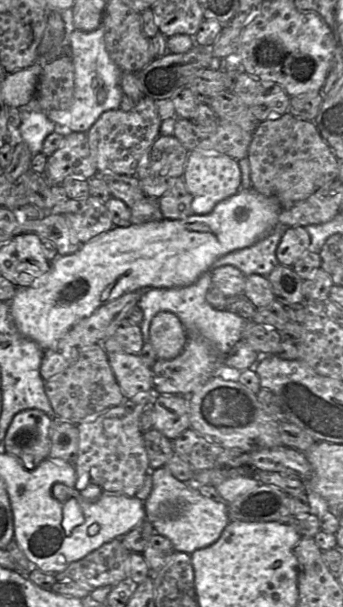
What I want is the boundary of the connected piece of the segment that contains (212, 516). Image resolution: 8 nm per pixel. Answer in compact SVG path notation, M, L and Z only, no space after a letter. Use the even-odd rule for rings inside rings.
M165 466L151 470L152 491L144 501L146 520L149 521L157 534L168 538L176 552L184 552L191 555L194 551L206 548L215 543L221 536L225 527L229 524L228 503L216 502L203 497L198 486L193 483L185 483L176 479Z

